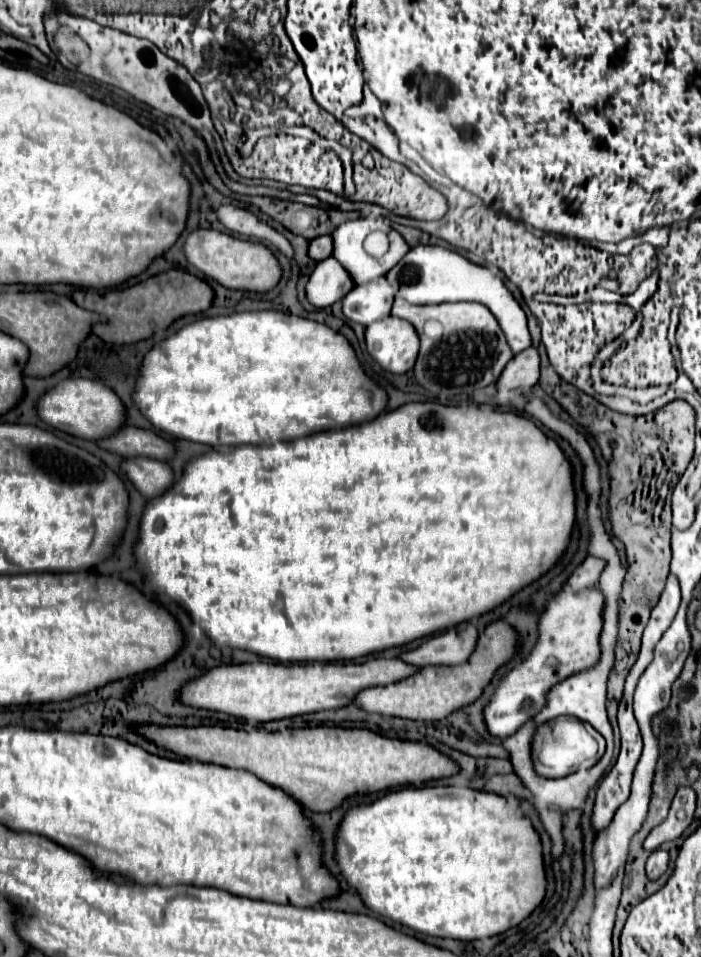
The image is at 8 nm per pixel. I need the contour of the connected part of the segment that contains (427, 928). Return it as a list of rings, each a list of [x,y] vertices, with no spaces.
[[[463,786],[403,788],[387,792],[373,804],[351,808],[341,822],[337,862],[371,910],[441,938],[479,940],[503,934],[521,924],[547,892],[541,838],[517,802]]]

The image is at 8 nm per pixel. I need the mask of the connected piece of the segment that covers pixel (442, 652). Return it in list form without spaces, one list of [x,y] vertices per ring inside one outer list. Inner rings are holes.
[[[463,622],[435,638],[429,638],[419,648],[401,654],[401,660],[415,666],[455,666],[469,660],[477,644],[479,632],[471,622]]]

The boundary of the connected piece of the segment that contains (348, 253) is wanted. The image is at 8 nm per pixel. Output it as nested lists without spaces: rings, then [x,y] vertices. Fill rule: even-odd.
[[[357,218],[357,220],[349,220],[349,222],[341,224],[341,226],[333,232],[333,242],[335,242],[333,256],[335,256],[335,258],[343,264],[343,268],[351,274],[351,278],[355,280],[355,284],[365,284],[365,282],[371,282],[373,278],[385,276],[385,274],[387,274],[387,272],[389,272],[389,270],[391,270],[391,268],[411,250],[409,244],[403,240],[403,236],[401,236],[397,230],[385,226],[385,224],[377,222],[377,220],[367,220],[367,218]],[[375,230],[387,232],[387,236],[389,236],[389,240],[391,240],[391,248],[389,248],[389,252],[387,252],[385,256],[378,257],[374,254],[367,254],[367,252],[363,250],[363,240],[365,240],[371,232],[375,232]]]

